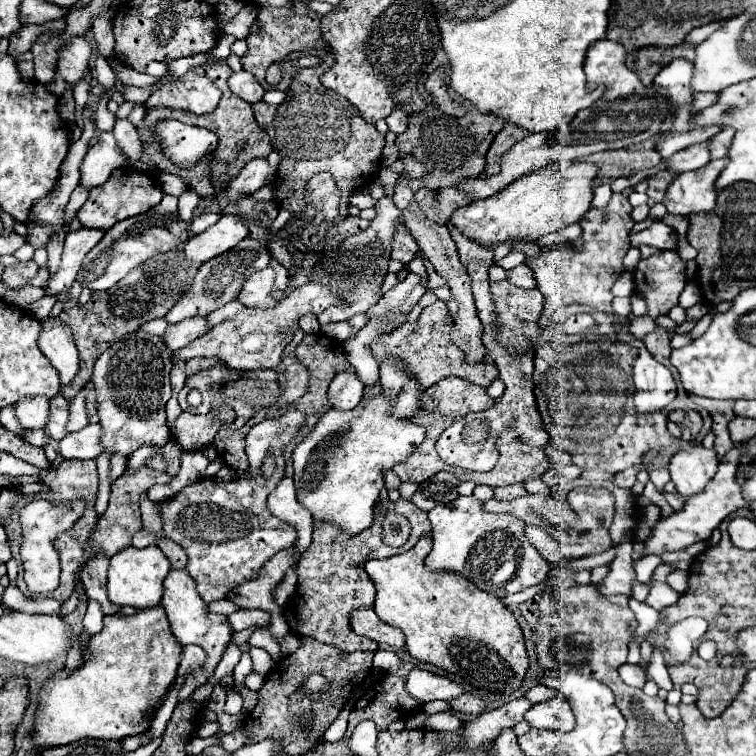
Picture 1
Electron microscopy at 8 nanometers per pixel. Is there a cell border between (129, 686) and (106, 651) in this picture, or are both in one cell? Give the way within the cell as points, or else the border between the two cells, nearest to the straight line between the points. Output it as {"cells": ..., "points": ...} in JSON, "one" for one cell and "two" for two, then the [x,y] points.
{"cells":"one","points":[[103,673]]}

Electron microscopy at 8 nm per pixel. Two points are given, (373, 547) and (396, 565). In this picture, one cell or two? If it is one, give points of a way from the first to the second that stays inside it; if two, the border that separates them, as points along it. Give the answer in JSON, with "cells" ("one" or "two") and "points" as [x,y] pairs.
{"cells":"two","points":[[373,582],[365,570],[365,564],[369,560],[396,556],[410,550],[410,547],[415,545]]}

